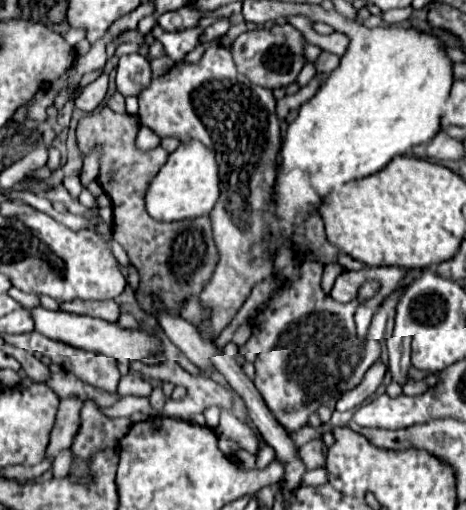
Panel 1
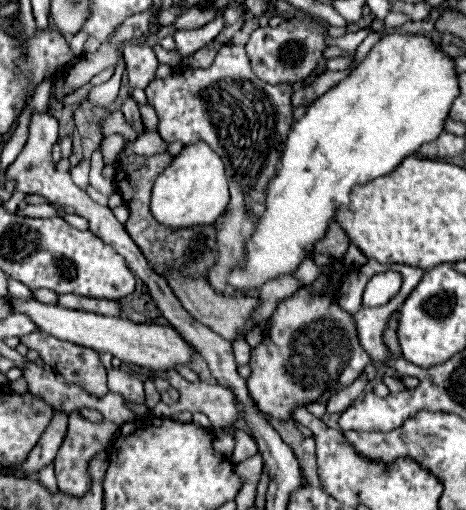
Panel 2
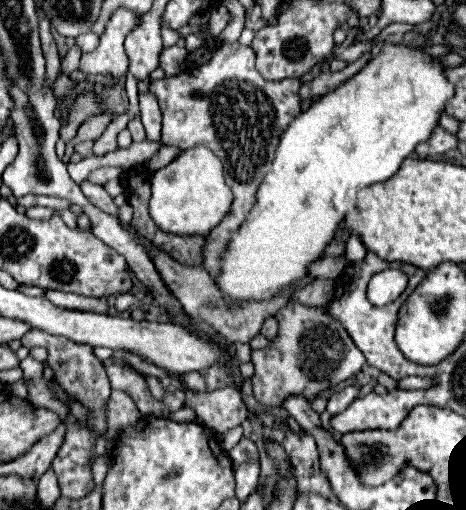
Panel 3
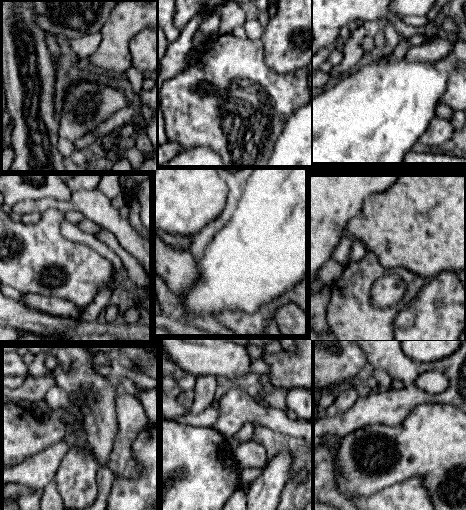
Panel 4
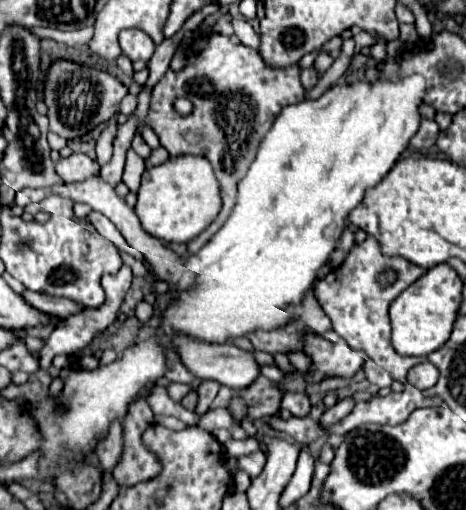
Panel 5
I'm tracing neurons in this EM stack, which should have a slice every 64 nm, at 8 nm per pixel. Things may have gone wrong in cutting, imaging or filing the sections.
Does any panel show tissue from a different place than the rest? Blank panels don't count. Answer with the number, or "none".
none

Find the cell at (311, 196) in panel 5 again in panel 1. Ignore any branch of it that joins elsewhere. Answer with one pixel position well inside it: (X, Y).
(390, 92)

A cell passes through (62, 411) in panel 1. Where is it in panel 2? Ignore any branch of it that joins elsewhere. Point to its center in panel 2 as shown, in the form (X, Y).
(51, 441)

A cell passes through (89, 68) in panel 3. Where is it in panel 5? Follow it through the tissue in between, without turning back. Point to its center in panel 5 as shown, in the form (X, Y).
(145, 6)

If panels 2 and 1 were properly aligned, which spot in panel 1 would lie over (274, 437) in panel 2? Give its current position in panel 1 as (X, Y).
(284, 436)

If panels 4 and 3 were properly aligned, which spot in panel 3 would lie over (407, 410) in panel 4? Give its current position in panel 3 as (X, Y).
(403, 410)

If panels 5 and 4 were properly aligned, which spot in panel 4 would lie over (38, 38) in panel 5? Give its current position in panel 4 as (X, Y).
(47, 44)

